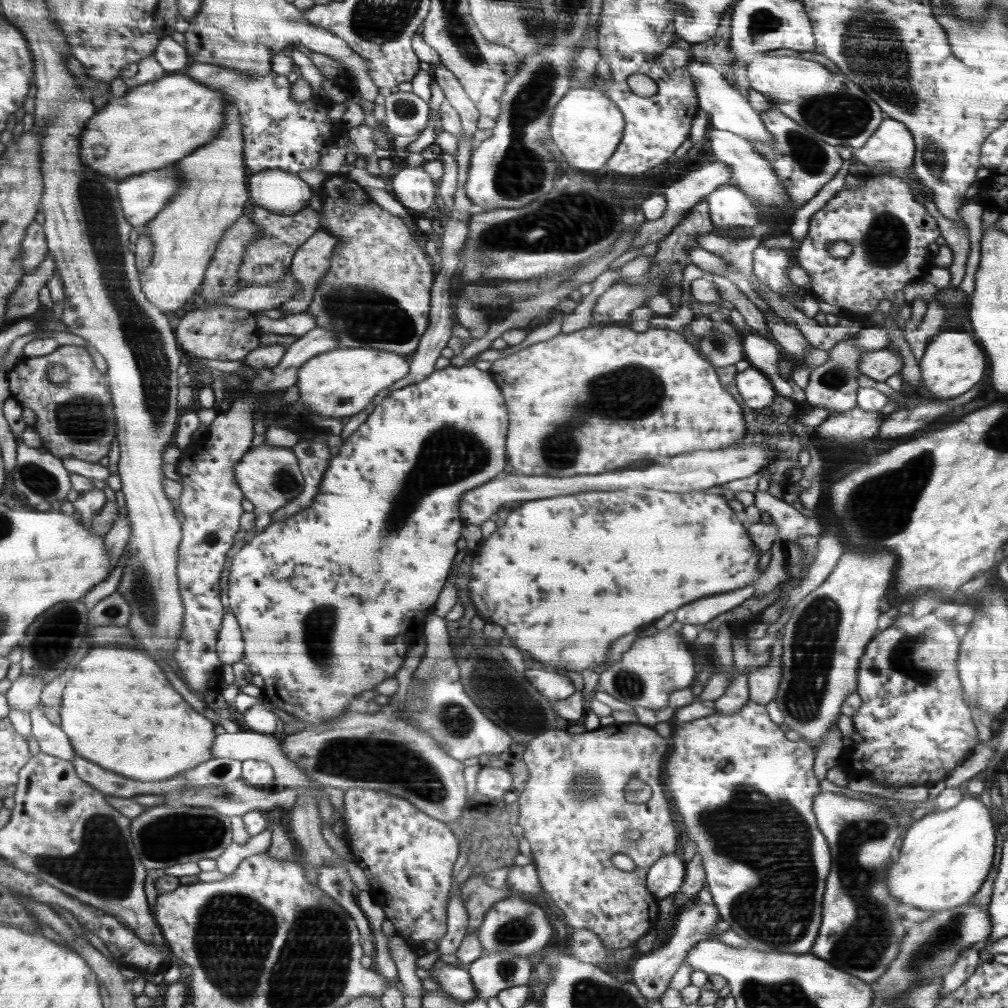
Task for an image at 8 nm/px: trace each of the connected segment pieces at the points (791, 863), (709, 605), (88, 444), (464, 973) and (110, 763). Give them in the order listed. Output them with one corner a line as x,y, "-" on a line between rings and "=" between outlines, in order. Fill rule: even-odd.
750,700
736,714
714,713
686,724
678,722
672,740
674,754
666,762
665,790
678,814
684,838
692,840
696,853
702,855
705,882
721,920
728,922
752,949
808,952
821,928
820,906
827,890
831,852
812,812
812,802
821,792
813,772
815,749
774,723
766,706
=
748,584
747,587
738,588
730,592
703,597
704,600
696,600
688,604
688,608
680,608
676,614
676,621
685,624
696,625
698,627
713,620
719,614
742,604
754,594
754,584
=
65,345
48,356
25,358
10,372
12,397
22,406
31,408
37,415
37,432
44,448
60,458
74,456
99,463
114,446
119,434
119,421
113,392
106,373
100,372
92,354
86,347
-
63,364
70,378
62,385
55,384
46,373
47,366
=
436,960
429,971
432,974
430,985
440,988
446,996
452,996
457,1001
476,999
478,992
468,970
=
104,646
92,650
74,670
61,714
64,718
62,727
79,756
136,780
170,780
180,772
195,770
217,758
215,742
219,734
216,732
216,722
200,714
182,696
182,692
172,686
170,678
156,664
156,660
142,650
132,650
126,646

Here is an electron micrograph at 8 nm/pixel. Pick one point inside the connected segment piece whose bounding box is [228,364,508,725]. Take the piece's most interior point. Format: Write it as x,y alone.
392,507

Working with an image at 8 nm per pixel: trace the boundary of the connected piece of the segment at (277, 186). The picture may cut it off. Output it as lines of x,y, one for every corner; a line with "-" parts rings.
282,170
254,174
250,181
251,197
258,207
283,216
307,209
312,191
298,175

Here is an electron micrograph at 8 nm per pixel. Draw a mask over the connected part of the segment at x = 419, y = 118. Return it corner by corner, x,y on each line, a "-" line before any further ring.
395,90
384,97
384,110
382,122
391,137
421,133
429,124
428,103
414,91

